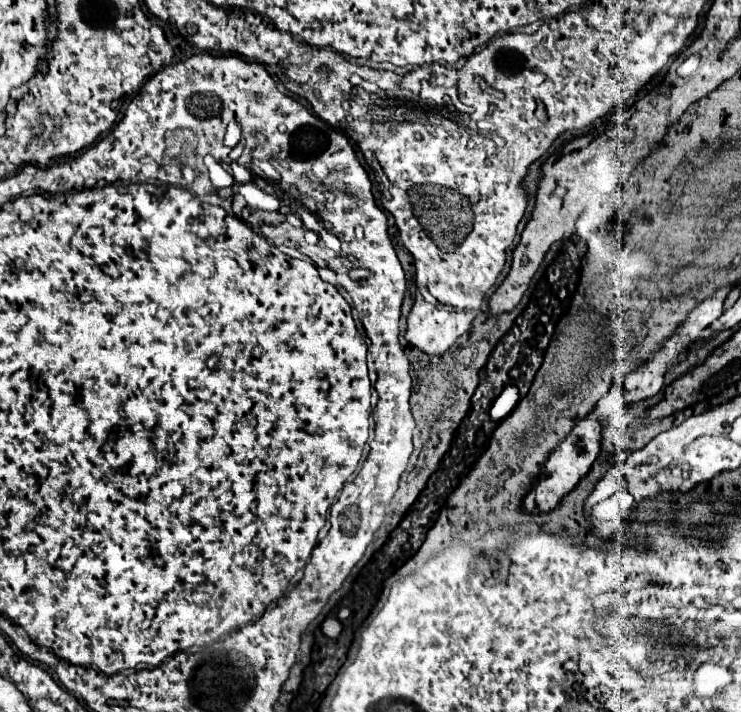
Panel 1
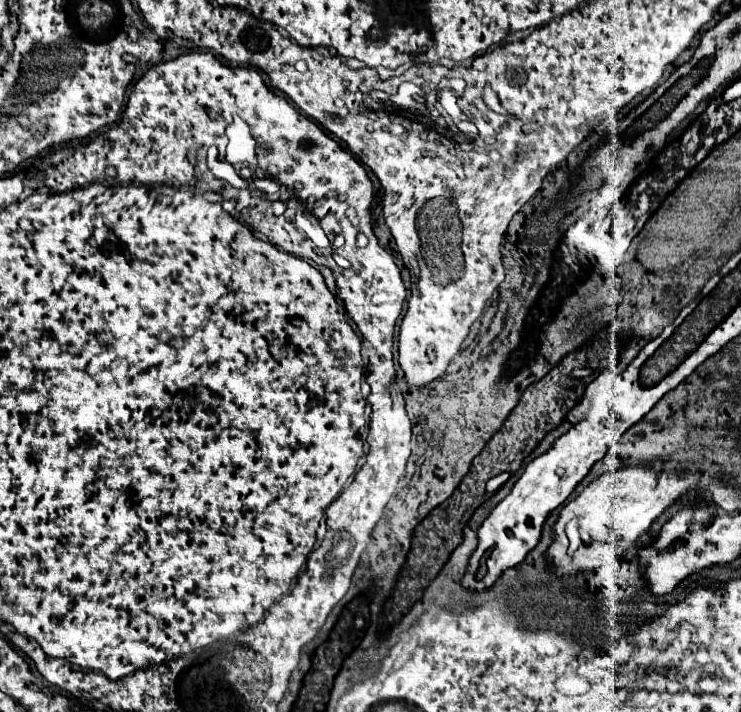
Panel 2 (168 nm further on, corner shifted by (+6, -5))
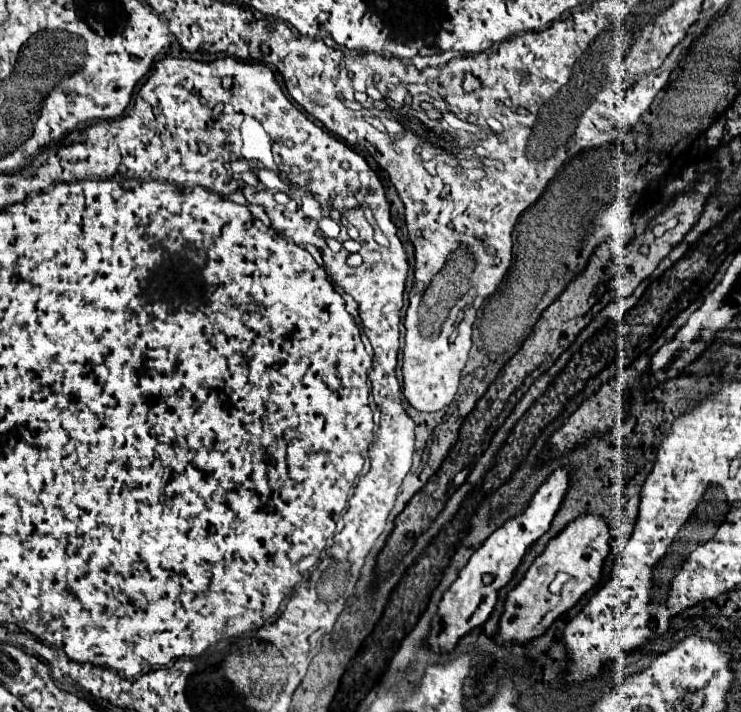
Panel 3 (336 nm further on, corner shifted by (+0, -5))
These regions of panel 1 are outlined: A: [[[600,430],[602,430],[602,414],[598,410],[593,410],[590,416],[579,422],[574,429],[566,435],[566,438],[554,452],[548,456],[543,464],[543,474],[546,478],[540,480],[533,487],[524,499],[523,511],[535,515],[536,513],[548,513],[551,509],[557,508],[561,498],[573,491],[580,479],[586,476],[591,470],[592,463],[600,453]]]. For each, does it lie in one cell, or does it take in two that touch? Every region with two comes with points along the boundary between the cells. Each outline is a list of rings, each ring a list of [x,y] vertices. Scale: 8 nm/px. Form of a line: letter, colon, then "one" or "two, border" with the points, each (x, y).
A: one

